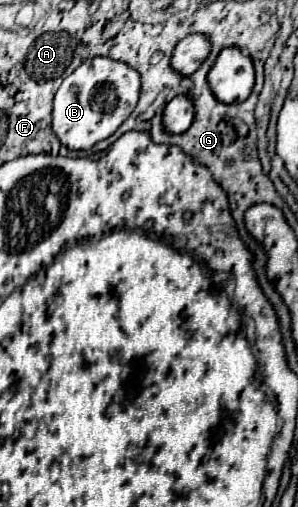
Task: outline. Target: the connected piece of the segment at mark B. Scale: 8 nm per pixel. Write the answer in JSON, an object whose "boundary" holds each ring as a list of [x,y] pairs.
{"boundary":[[[94,57],[84,61],[72,75],[68,75],[54,97],[52,111],[52,131],[68,149],[90,149],[102,139],[108,139],[134,111],[140,97],[140,73],[122,61],[114,61],[108,57]]]}

